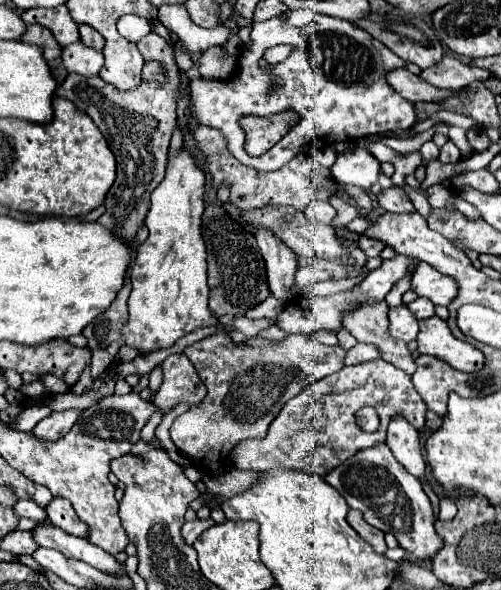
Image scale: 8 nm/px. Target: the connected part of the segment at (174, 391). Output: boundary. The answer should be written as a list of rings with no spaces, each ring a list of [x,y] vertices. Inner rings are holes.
[[[172,354],[162,362],[162,386],[154,396],[154,404],[168,412],[172,406],[186,402],[190,406],[198,404],[206,396],[206,386],[196,374],[194,366],[186,354]]]

